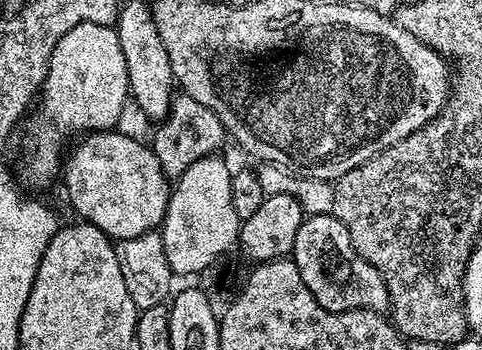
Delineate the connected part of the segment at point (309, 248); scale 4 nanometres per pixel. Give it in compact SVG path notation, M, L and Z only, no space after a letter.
M332 212L306 216L302 220L295 235L291 259L295 267L299 267L299 275L303 275L307 291L311 291L311 295L315 295L317 302L327 307L327 311L342 313L352 309L370 309L384 314L388 310L389 296L383 275L379 275L371 263L358 255L347 227L343 227Z

